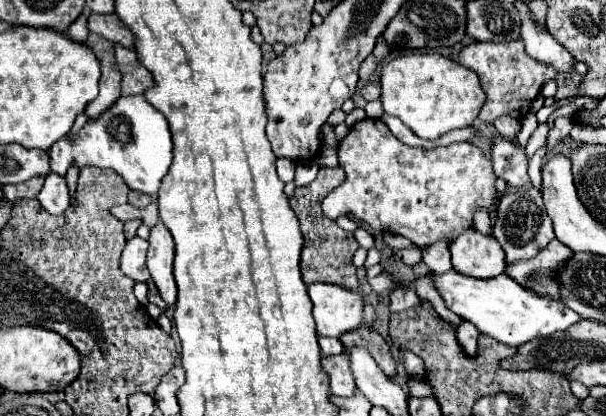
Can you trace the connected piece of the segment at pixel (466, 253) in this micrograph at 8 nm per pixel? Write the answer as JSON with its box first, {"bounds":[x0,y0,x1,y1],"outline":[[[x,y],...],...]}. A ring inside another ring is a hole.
{"bounds":[451,230,505,278],"outline":[[[465,230],[451,244],[451,262],[459,274],[473,278],[495,278],[505,272],[505,252],[495,238],[483,236],[477,230]]]}

